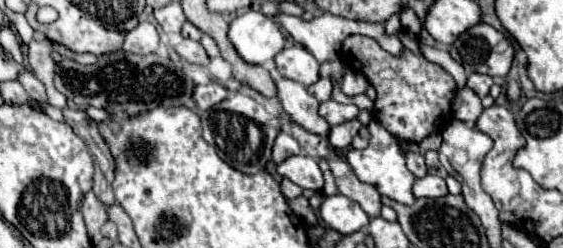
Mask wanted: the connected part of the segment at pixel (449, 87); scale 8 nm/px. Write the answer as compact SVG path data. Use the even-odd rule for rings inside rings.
M350 35L342 43L340 59L342 59L342 63L346 67L350 67L354 71L360 71L368 79L368 83L376 89L378 97L374 101L372 117L376 121L380 121L382 127L390 135L394 135L398 141L414 141L414 143L418 143L418 141L422 141L424 137L428 137L432 133L442 133L442 129L446 129L446 125L452 121L452 99L454 99L454 91L456 91L456 81L440 65L426 61L422 55L412 53L408 49L404 49L400 55L392 55L392 53L384 51L370 37Z

